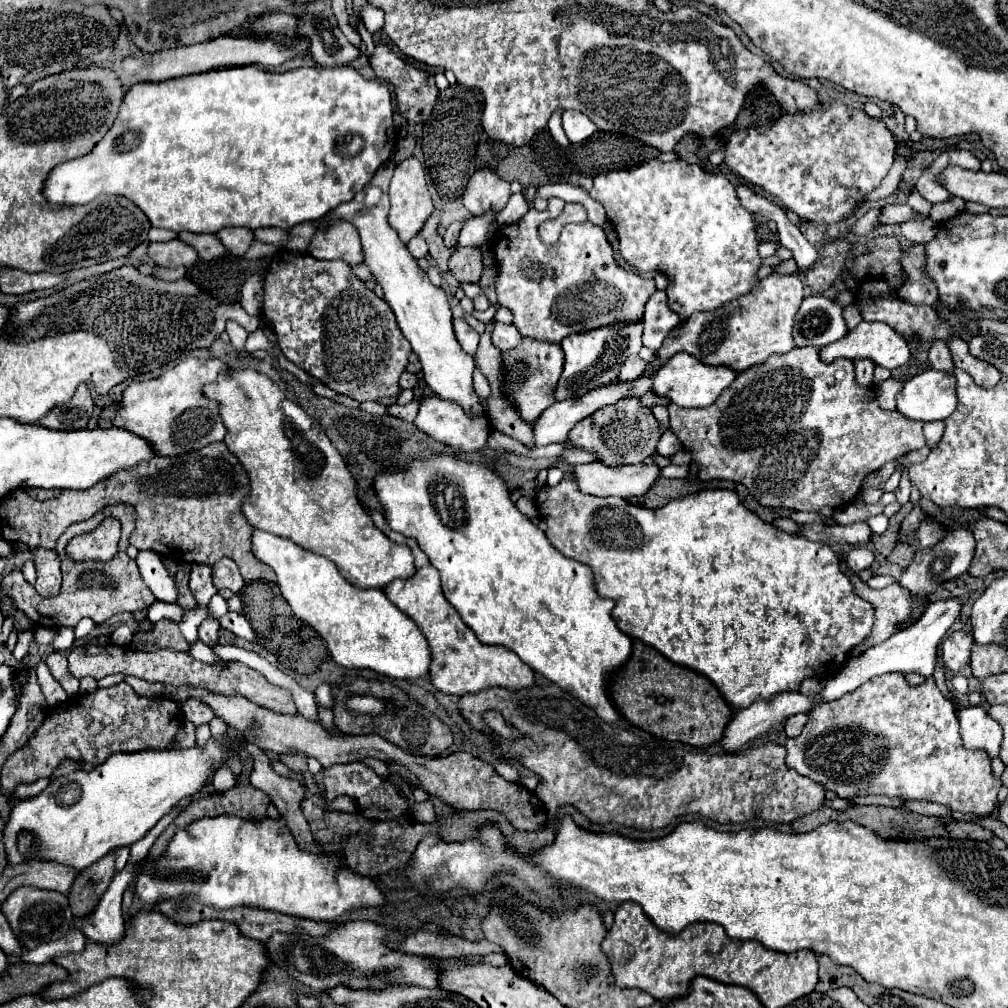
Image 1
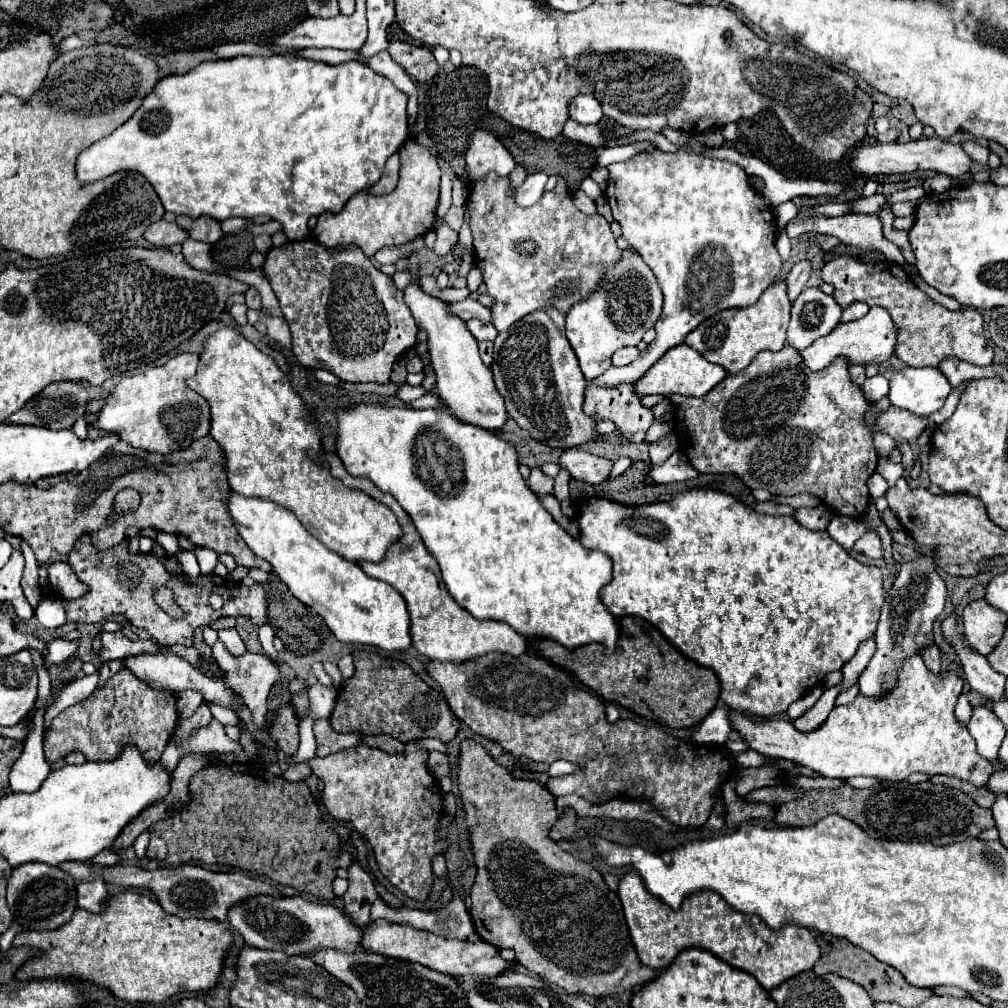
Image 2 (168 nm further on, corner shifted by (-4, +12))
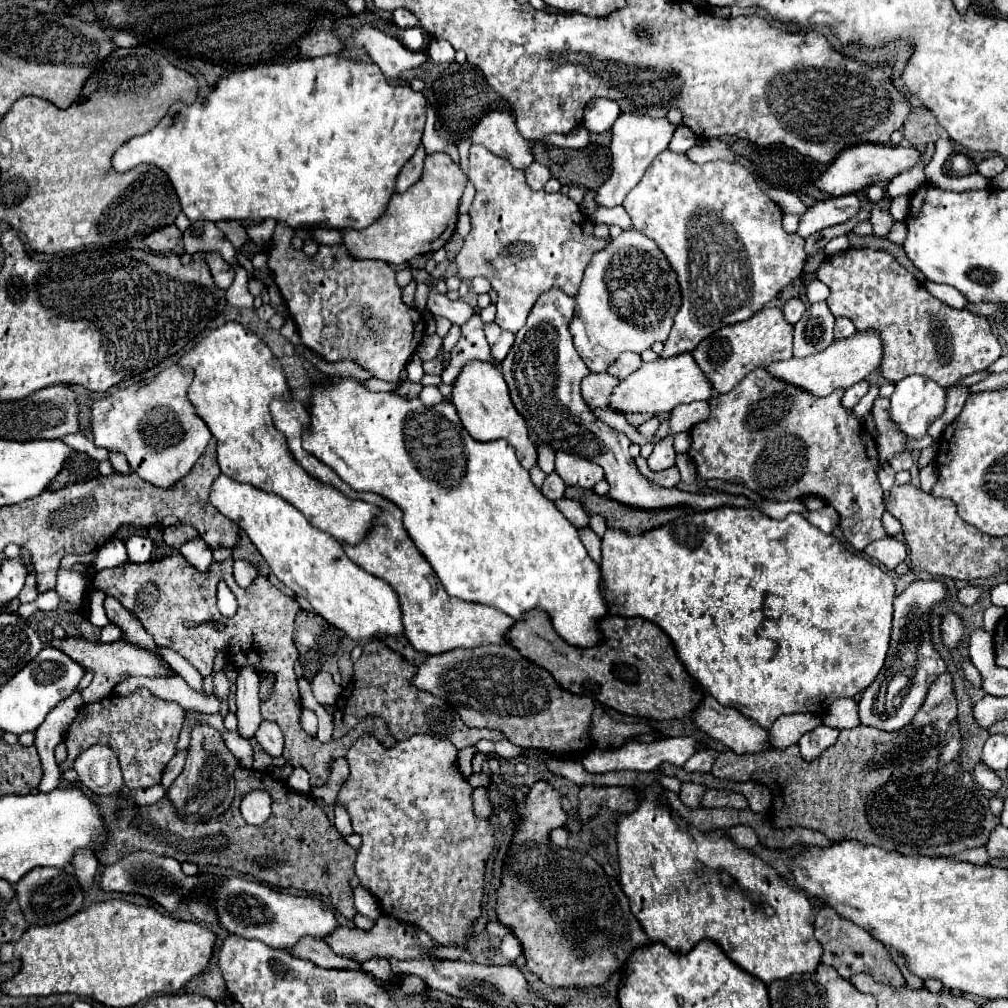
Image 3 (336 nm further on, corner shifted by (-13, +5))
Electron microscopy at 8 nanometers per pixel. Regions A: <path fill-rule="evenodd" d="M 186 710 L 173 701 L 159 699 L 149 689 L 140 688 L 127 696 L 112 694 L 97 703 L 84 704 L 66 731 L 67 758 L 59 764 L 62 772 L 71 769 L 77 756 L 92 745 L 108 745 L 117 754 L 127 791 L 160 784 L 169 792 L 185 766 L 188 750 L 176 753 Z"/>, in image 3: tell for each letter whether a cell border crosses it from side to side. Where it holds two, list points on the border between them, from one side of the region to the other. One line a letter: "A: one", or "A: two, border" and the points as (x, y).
A: two, border (176, 753), (164, 767), (160, 783)

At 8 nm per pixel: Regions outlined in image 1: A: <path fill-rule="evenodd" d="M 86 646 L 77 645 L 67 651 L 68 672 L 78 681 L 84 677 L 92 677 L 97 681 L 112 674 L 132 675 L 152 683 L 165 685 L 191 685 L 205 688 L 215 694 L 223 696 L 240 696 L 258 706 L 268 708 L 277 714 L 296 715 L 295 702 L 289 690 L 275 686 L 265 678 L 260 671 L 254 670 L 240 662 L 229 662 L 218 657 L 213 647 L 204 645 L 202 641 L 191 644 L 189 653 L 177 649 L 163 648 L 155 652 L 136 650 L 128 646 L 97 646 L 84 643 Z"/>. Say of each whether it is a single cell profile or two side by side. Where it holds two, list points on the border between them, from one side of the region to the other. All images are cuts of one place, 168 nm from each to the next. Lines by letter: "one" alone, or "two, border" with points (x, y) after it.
A: two, border (188, 654), (209, 664), (227, 664), (230, 662)

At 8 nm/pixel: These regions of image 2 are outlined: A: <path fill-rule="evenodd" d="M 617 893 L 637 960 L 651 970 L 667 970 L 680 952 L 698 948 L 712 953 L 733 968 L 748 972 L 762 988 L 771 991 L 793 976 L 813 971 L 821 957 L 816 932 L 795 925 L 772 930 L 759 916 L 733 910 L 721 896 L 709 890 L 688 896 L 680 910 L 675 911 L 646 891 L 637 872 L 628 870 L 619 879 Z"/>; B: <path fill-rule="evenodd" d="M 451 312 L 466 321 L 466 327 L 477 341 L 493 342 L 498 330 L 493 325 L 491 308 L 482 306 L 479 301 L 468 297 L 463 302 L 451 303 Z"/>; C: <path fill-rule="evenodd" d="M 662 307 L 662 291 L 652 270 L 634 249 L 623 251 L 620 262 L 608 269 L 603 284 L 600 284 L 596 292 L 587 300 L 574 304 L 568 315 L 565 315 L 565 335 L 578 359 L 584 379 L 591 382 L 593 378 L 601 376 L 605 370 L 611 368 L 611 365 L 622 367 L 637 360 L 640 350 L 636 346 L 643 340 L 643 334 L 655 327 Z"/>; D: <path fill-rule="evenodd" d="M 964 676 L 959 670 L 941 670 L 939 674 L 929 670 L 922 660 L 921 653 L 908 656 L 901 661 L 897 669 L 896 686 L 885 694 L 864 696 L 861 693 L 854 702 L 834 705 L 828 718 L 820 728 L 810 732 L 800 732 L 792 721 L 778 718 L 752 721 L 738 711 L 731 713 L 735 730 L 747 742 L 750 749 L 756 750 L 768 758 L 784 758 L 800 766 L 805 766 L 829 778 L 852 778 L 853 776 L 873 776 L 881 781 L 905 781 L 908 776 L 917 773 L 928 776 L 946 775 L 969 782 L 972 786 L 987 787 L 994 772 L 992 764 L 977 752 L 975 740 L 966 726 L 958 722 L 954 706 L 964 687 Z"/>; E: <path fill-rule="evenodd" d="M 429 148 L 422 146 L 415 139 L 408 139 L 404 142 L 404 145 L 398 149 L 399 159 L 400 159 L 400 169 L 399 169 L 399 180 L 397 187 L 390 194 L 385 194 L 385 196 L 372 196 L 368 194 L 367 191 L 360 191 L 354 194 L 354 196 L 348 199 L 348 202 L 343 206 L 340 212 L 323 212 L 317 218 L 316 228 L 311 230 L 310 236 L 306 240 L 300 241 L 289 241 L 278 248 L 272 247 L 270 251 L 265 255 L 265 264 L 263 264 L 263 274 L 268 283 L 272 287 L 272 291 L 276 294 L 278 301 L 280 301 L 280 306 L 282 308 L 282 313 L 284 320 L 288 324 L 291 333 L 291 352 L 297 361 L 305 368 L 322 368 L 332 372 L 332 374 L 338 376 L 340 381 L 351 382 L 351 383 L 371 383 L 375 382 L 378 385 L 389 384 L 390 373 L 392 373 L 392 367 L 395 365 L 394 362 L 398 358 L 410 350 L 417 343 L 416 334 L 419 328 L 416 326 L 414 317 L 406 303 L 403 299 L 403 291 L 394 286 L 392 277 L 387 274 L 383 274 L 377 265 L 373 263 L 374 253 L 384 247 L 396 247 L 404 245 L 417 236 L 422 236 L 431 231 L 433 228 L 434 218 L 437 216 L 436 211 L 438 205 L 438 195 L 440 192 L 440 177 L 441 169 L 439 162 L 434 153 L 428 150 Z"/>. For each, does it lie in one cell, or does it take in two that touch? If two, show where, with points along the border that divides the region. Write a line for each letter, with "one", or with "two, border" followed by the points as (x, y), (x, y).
A: one
B: two, border (466, 321), (470, 318), (476, 318), (492, 325)
C: two, border (635, 347), (633, 345), (620, 347), (610, 357), (611, 364)
D: one
E: two, border (309, 236), (327, 247), (355, 245), (372, 259)

